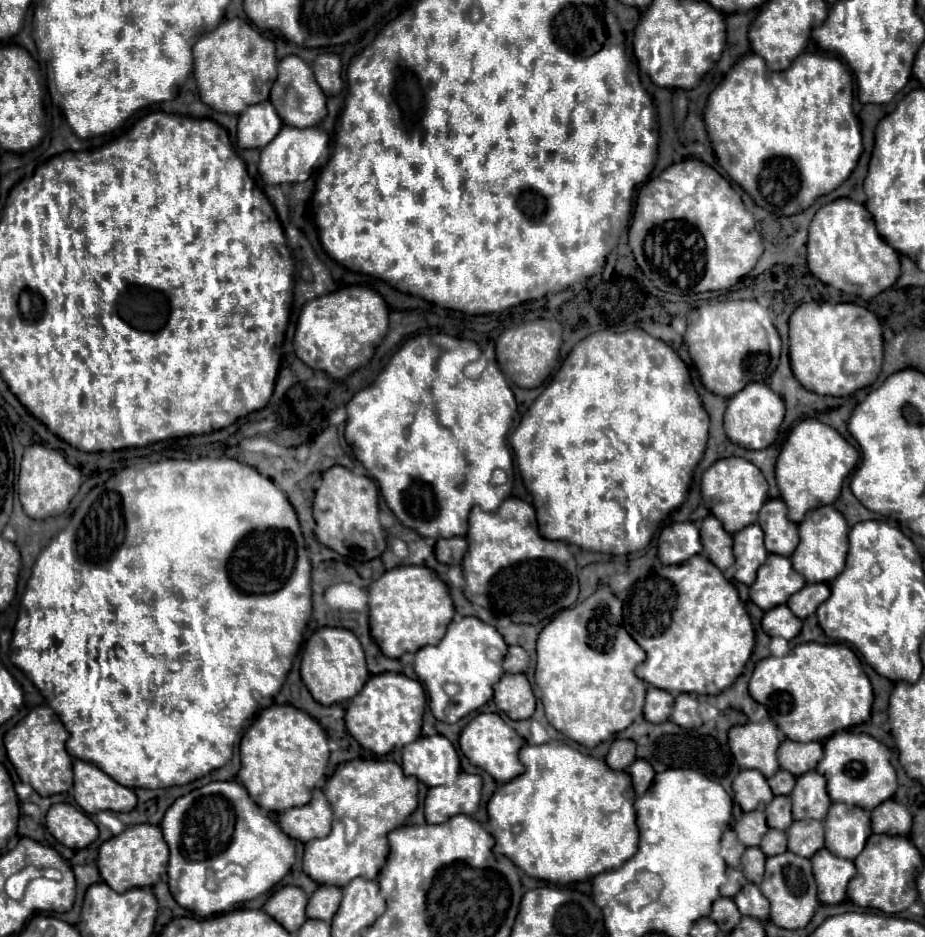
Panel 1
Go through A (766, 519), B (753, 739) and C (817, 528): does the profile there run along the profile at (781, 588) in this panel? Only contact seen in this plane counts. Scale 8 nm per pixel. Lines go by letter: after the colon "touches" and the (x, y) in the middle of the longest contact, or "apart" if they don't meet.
A: touches (779, 554)
B: apart
C: touches (797, 571)

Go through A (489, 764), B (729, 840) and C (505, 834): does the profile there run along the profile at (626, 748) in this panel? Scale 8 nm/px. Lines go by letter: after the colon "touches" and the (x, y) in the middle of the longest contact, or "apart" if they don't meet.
A: apart
B: apart
C: touches (612, 767)

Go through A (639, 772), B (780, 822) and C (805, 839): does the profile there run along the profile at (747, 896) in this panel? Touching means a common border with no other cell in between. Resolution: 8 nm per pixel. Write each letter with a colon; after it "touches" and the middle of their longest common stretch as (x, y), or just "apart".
A: apart
B: apart
C: apart

